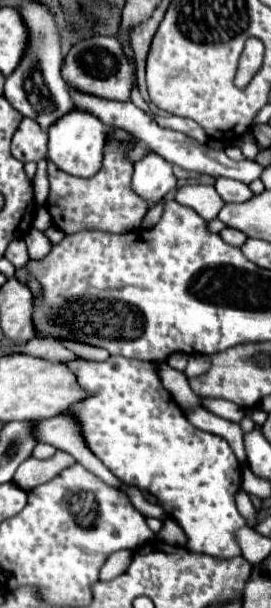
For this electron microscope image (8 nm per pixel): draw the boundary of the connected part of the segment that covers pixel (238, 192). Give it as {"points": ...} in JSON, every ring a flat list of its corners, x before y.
{"points":[[215,179,215,189,227,203,243,203,255,195,245,183,233,179]]}

